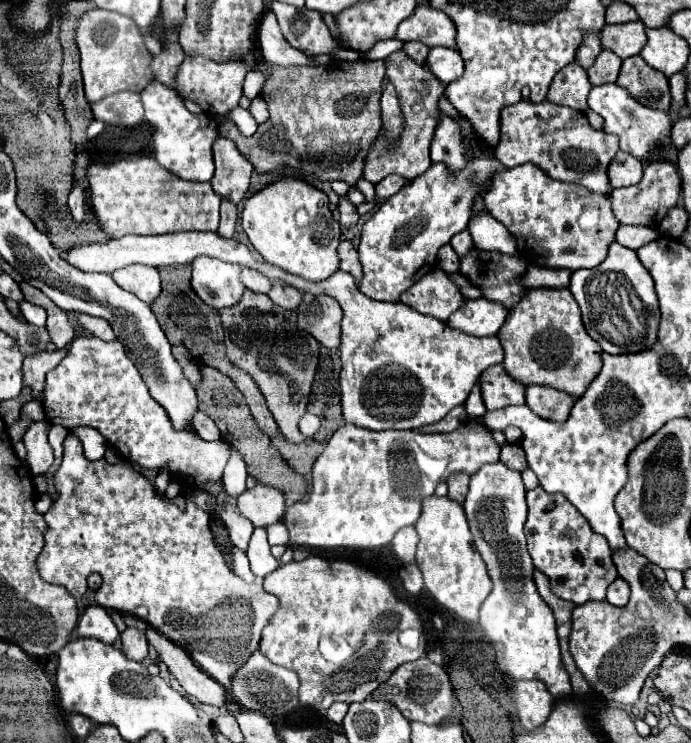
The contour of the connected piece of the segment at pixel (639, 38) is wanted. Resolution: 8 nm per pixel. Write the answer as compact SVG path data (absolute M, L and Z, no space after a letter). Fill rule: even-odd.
M640 20L628 24L606 24L602 28L600 42L604 50L612 50L622 60L640 54L640 50L646 44L644 24Z

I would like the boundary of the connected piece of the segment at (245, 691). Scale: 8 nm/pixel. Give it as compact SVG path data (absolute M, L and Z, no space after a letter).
M256 650L248 658L244 668L240 668L240 672L236 672L228 692L244 708L260 710L268 718L276 718L276 716L284 716L284 714L292 712L294 708L298 708L298 704L300 704L298 702L298 686L300 686L298 676L292 670L286 670L286 668L272 664L268 658L264 658L264 654L260 650Z

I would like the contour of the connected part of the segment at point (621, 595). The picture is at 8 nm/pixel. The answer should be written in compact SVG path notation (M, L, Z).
M616 578L610 586L608 586L608 596L606 600L614 606L626 606L628 604L628 598L630 598L630 586L622 580L622 578Z

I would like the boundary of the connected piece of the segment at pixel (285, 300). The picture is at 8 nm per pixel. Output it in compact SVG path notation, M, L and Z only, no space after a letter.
M280 280L272 282L268 296L274 304L280 304L280 308L288 308L288 310L296 310L300 300L302 300L302 294L300 294L298 288L294 288L286 282L280 282Z

